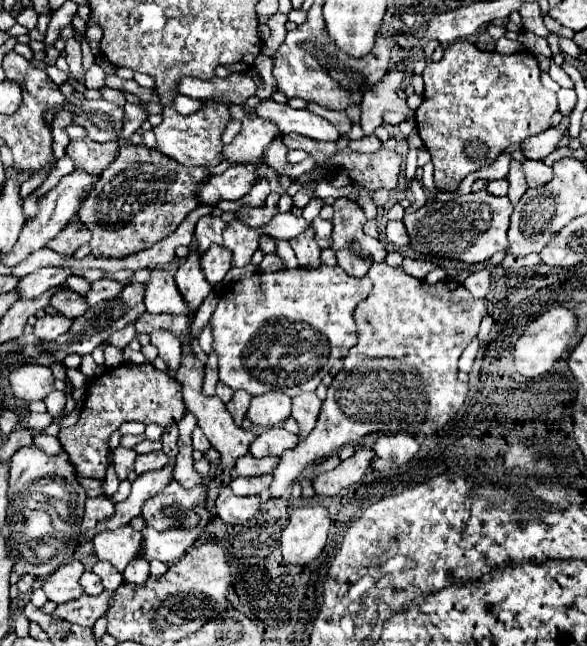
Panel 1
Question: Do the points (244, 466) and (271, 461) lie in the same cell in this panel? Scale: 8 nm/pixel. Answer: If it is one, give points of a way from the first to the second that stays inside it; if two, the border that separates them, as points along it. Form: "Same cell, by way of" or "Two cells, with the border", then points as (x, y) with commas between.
Same cell, by way of (257, 471)

